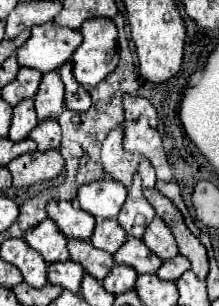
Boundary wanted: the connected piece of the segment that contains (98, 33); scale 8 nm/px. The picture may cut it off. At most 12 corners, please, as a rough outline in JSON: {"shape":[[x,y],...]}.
{"shape":[[88,19],[72,55],[76,81],[90,89],[116,69],[112,19]]}

